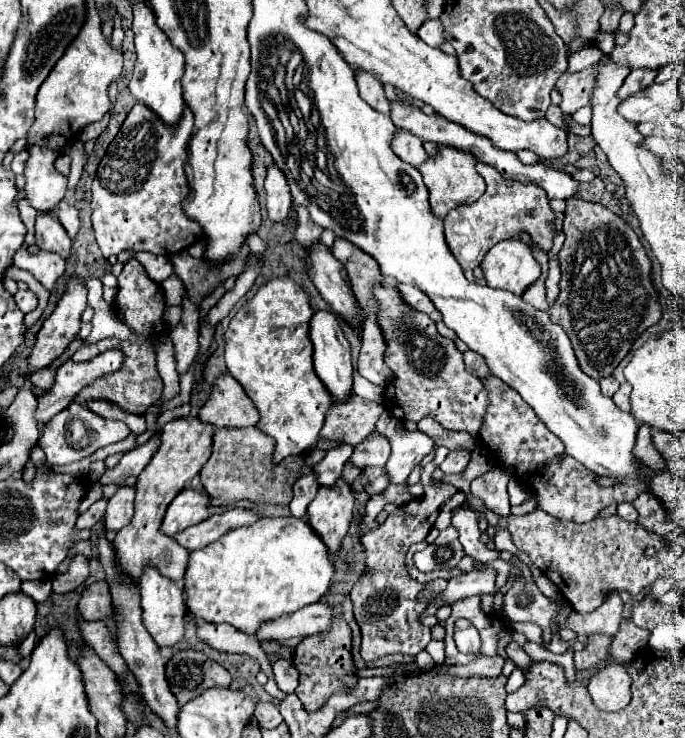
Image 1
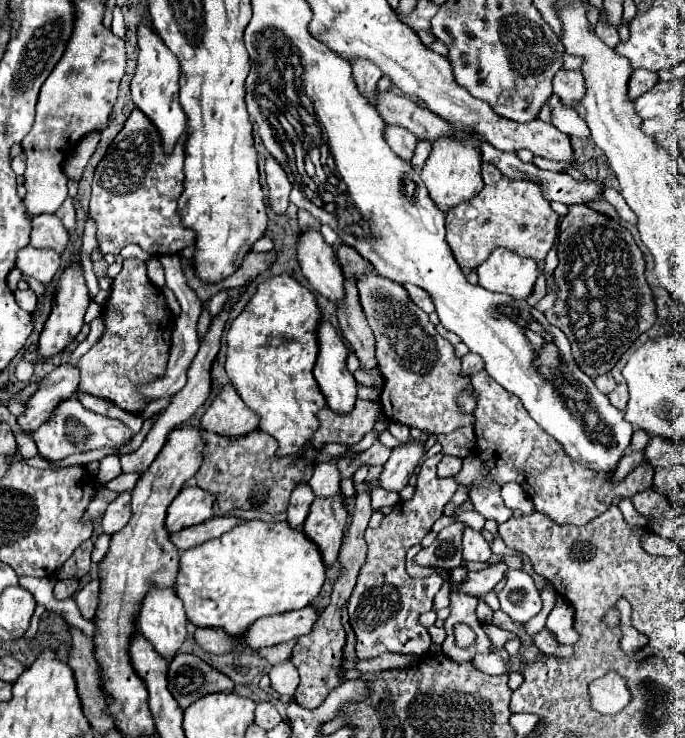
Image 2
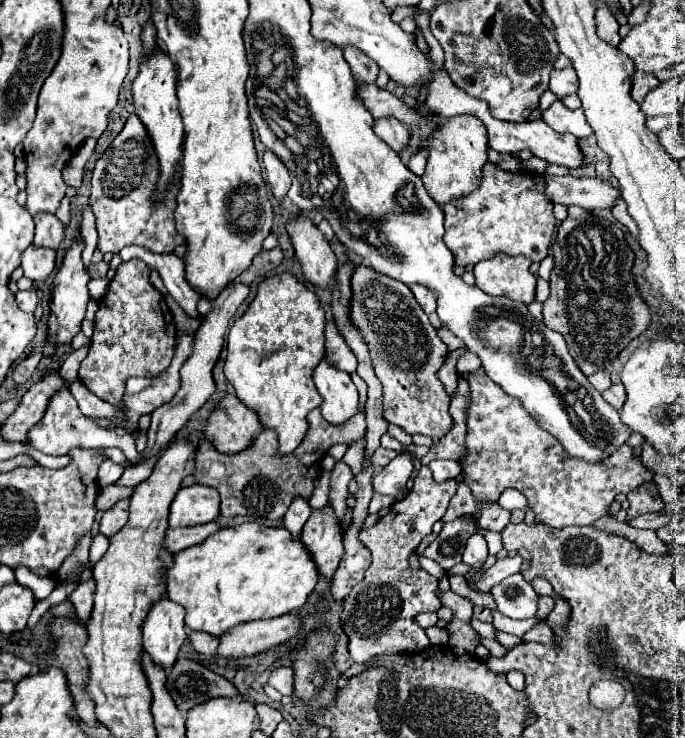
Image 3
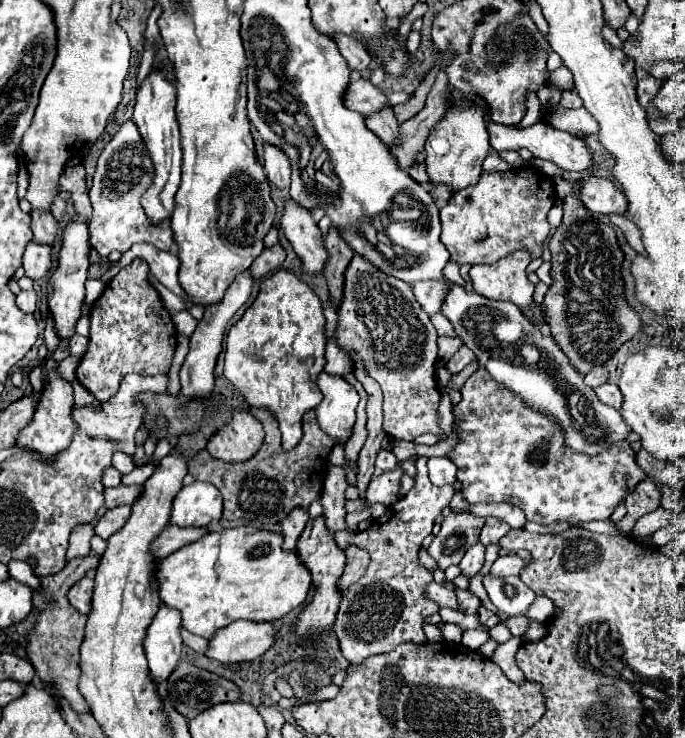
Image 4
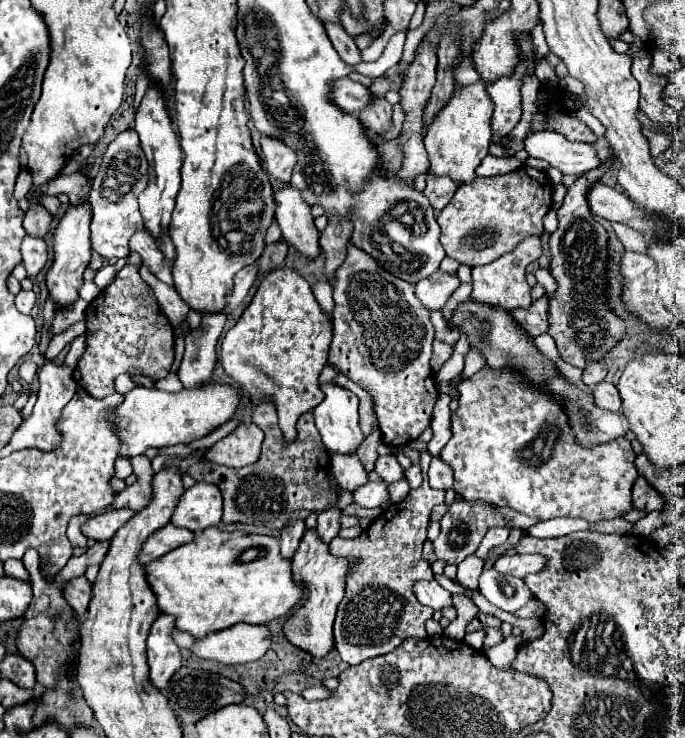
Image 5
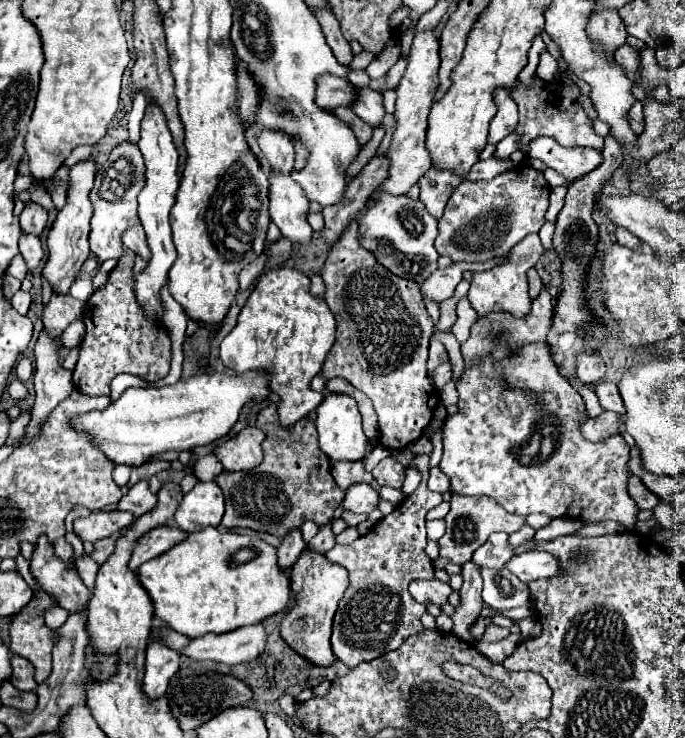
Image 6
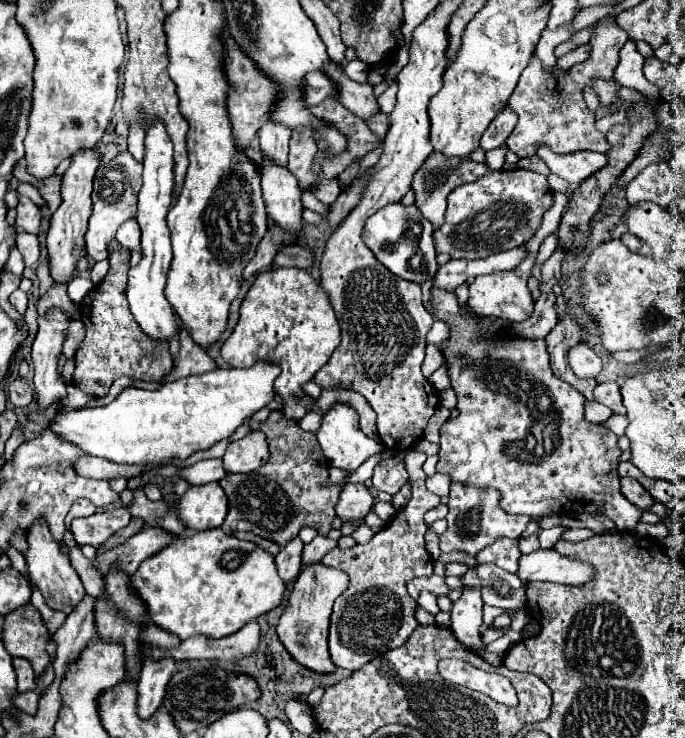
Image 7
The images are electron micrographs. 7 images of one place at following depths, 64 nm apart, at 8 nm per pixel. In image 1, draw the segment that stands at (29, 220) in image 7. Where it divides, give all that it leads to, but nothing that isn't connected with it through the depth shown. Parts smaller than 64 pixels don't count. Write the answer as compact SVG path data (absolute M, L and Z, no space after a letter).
M38 214L36 216L36 226L34 226L34 244L40 250L56 252L62 258L70 256L70 246L72 240L68 238L64 226L58 222L54 214Z

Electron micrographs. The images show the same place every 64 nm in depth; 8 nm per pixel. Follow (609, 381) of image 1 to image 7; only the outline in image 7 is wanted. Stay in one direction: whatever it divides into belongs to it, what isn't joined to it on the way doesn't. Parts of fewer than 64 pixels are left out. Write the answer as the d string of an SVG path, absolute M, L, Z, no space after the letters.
M576 344L570 348L568 364L578 378L596 378L602 370L600 356L586 344Z

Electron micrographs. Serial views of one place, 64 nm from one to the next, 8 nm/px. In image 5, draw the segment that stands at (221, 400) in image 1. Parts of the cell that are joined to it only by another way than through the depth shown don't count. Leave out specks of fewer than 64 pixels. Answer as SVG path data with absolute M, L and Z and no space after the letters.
M238 426L232 434L216 442L208 452L206 458L214 464L222 464L228 468L242 468L254 464L260 458L260 446L264 440L264 432L256 426Z

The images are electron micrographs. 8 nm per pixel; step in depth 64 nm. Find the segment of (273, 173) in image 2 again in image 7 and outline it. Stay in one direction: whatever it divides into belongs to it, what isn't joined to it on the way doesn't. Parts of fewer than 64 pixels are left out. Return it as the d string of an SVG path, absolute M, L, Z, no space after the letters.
M266 120L258 132L260 138L260 148L266 156L276 160L280 166L288 164L288 140L290 140L292 130L286 124Z

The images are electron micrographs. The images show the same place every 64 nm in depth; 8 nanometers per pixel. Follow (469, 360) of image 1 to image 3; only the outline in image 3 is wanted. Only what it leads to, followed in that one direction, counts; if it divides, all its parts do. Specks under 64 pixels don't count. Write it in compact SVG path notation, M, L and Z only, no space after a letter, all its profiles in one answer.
M466 350L460 358L458 358L458 364L456 364L456 370L460 374L464 372L474 372L476 368L480 368L480 358L476 354L472 354L470 350Z

